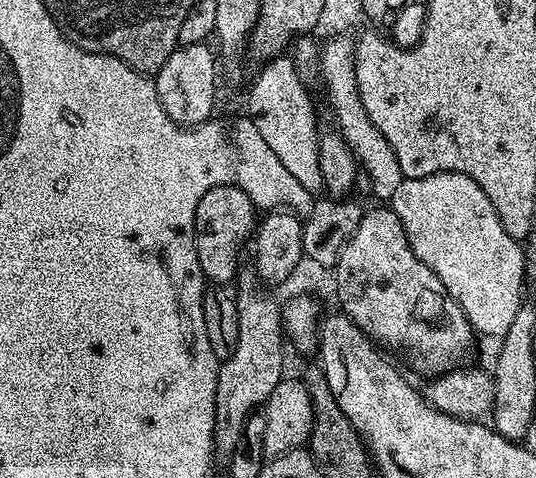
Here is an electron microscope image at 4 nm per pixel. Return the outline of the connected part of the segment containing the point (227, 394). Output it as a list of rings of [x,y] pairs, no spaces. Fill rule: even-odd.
[[[243,269],[238,272],[237,284],[239,291],[235,295],[235,304],[237,305],[237,349],[227,359],[222,360],[219,376],[217,377],[217,397],[215,398],[215,412],[213,413],[213,445],[215,446],[215,455],[221,457],[230,457],[233,449],[237,449],[237,440],[240,439],[243,432],[245,421],[252,413],[262,408],[273,389],[285,378],[283,371],[283,343],[285,344],[285,334],[283,322],[280,320],[280,304],[274,303],[268,292],[264,290],[258,279],[255,278],[255,272],[251,269]]]

